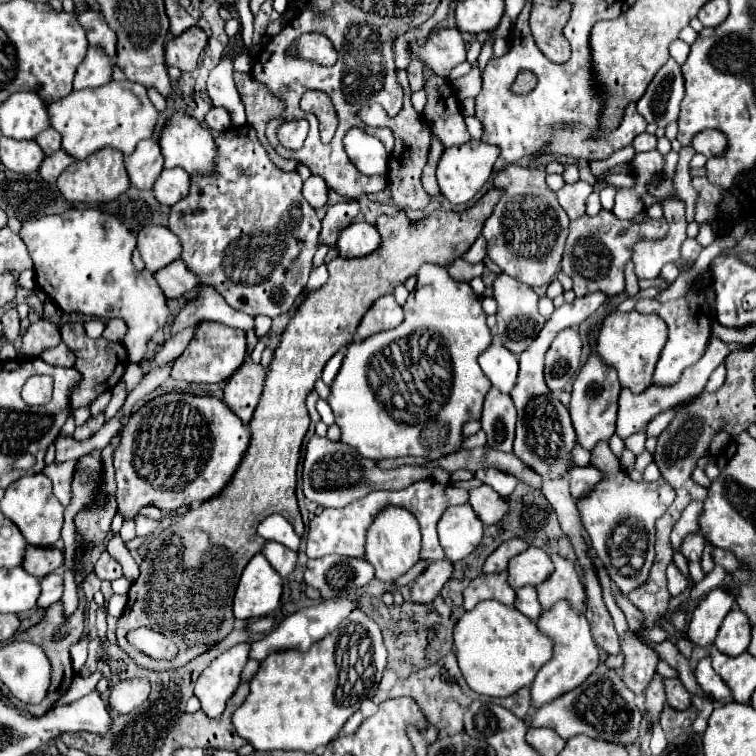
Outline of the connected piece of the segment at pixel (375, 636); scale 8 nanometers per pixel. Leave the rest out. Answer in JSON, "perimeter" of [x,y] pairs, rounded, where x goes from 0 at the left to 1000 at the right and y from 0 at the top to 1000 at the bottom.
{"perimeter":[[[468,807],[452,828],[442,839],[434,839],[426,849],[418,849],[407,862],[368,862],[357,865],[349,876],[344,876],[341,889],[331,902],[331,918],[310,942],[310,963],[312,968],[328,979],[336,992],[399,992],[399,995],[418,995],[426,987],[434,987],[439,979],[447,976],[450,963],[458,952],[476,937],[476,929],[484,923],[492,902],[503,897],[511,881],[511,857],[505,852],[508,873],[492,870],[492,857],[505,852],[505,839],[497,823],[492,823],[476,807]]]}

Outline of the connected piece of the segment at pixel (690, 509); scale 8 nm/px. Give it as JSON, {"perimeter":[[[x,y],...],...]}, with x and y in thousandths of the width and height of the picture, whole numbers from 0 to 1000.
{"perimeter":[[[918,661],[902,677],[899,688],[894,690],[894,696],[889,701],[889,725],[892,725],[892,730],[899,730],[902,712],[907,712],[907,706],[923,704],[923,680],[929,680],[929,669],[931,667],[926,661]]]}

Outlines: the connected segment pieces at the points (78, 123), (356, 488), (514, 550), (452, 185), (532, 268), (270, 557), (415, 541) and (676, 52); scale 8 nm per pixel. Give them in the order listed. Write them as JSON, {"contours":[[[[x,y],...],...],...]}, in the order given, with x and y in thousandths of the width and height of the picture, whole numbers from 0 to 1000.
{"contours":[[[[146,108],[132,116],[114,116],[90,124],[69,138],[63,138],[66,167],[74,169],[82,180],[82,198],[95,209],[111,212],[132,196],[156,196],[161,204],[172,204],[180,190],[190,183],[198,183],[209,156],[206,143],[196,132],[193,116],[180,108]]],[[[415,574],[405,587],[399,648],[410,664],[418,664],[429,672],[452,672],[466,661],[484,656],[492,648],[532,648],[545,638],[569,630],[569,622],[556,616],[529,616],[521,622],[505,622],[495,608],[479,606],[479,601],[474,601],[474,595],[468,595],[466,590],[458,590],[455,585],[439,585]]],[[[677,712],[664,717],[643,741],[640,746],[640,759],[653,759],[653,757],[664,757],[672,749],[672,741],[688,730],[693,730],[698,725],[698,720],[690,712]]],[[[622,185],[611,193],[590,196],[579,214],[579,225],[577,225],[577,235],[579,235],[585,259],[593,262],[598,270],[614,270],[624,265],[635,254],[635,249],[643,243],[643,238],[648,235],[656,209],[659,209],[659,196],[640,190],[635,185]]],[[[685,217],[661,225],[653,233],[653,246],[664,249],[667,259],[656,270],[653,283],[640,294],[638,304],[638,312],[646,320],[646,341],[669,362],[698,378],[725,376],[735,365],[754,296],[746,275],[738,270],[735,254],[725,249],[720,233],[722,230],[712,222],[693,222]]],[[[352,717],[349,725],[347,725],[347,733],[352,735],[354,743],[360,746],[360,751],[373,765],[378,765],[389,754],[389,749],[392,749],[392,730],[381,728],[378,722],[373,722],[368,717]]],[[[508,669],[495,690],[484,701],[484,741],[495,749],[497,765],[503,767],[524,767],[534,757],[540,757],[556,741],[556,698],[553,688],[529,669]]],[[[892,53],[892,56],[886,58],[886,74],[889,74],[897,85],[905,85],[905,82],[907,82],[910,66],[913,66],[913,61],[910,61],[907,56],[902,56],[902,53]]]]}

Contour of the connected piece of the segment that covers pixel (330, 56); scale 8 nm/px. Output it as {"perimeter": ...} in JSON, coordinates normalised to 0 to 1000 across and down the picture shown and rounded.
{"perimeter":[[[426,45],[397,48],[389,58],[389,66],[394,66],[394,71],[399,77],[423,82],[426,87],[442,87],[442,82],[444,82],[444,66],[442,66],[439,56]]]}

